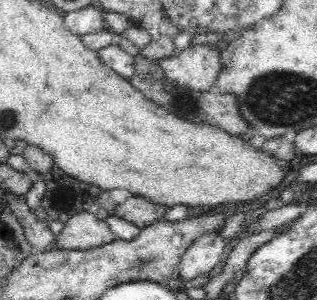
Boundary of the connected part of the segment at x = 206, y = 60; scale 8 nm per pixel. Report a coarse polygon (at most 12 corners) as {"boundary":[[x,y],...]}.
{"boundary":[[212,44],[158,59],[168,84],[214,90],[222,64]]}

